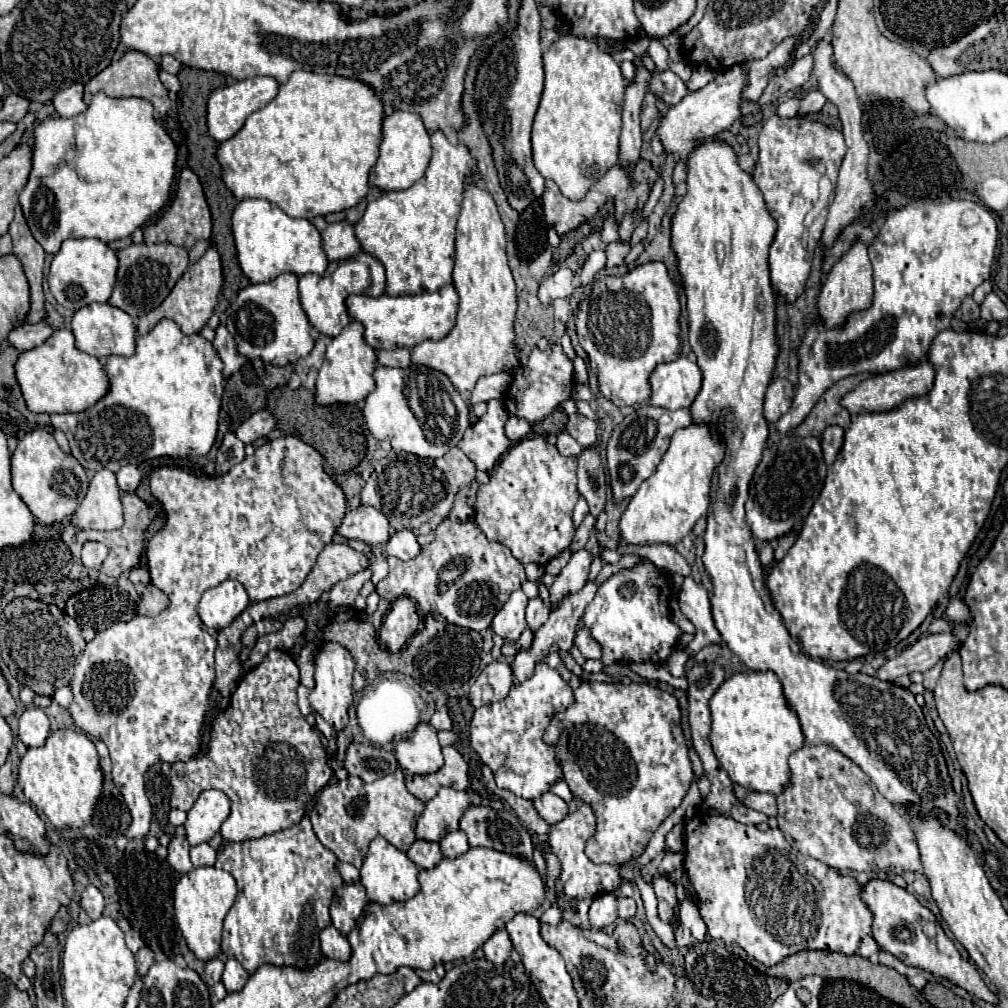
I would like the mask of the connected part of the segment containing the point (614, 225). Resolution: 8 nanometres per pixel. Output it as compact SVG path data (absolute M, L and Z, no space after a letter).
M609 215L609 217L603 221L601 239L603 239L605 243L609 243L609 241L617 241L617 239L619 239L619 223L615 221L613 215Z

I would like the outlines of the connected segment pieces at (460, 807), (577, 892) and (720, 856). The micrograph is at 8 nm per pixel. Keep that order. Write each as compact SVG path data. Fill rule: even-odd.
M451 787L439 789L435 799L431 799L425 805L423 815L417 819L417 827L415 827L417 839L441 841L441 837L445 833L459 829L459 821L461 821L463 813L469 807L475 807L475 805L503 810L501 801L483 799L469 789L467 791L457 791L457 789L451 789Z
M581 805L575 813L567 815L563 821L549 827L549 839L547 841L551 845L551 851L561 861L563 893L569 899L573 899L573 897L595 897L599 893L609 893L621 883L619 867L615 867L615 865L595 865L583 853L585 841L593 835L593 829L595 829L595 821L593 821L593 811L589 809L589 805Z
M699 811L685 825L685 871L699 901L699 913L707 925L707 933L719 943L737 943L763 965L771 967L785 957L805 951L823 949L853 955L863 937L871 935L873 913L863 903L863 885L851 877L841 875L815 859L801 857L787 841L779 828L759 831L753 825L741 825L733 817Z

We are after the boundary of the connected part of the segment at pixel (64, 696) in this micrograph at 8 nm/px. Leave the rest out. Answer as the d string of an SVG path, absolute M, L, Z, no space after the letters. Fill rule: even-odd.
M65 685L65 687L59 687L57 691L55 691L55 695L53 695L53 699L61 705L61 707L69 707L71 705L71 701L73 701L73 695L71 695L71 687L69 685Z

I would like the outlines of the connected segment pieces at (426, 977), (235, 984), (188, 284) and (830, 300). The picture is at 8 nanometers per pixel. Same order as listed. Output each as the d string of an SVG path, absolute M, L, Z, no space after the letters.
M435 965L431 971L417 969L415 973L417 973L423 981L429 981L429 983L439 983L439 981L443 979L443 975L445 975L445 969L443 969L443 965Z
M229 957L227 963L225 963L223 977L221 977L225 989L227 989L229 993L233 993L233 991L241 991L243 985L245 985L245 981L247 981L247 977L249 977L249 973L243 969L243 965L241 965L237 959Z
M209 247L205 251L205 255L189 265L189 269L181 275L181 281L177 281L177 285L173 287L173 291L169 293L169 297L153 311L149 311L147 315L139 317L139 325L137 325L137 333L139 335L145 335L149 333L161 319L171 319L179 325L179 329L185 333L185 335L193 335L193 333L199 333L207 319L211 317L215 305L217 305L217 295L219 295L219 289L221 289L221 283L223 283L223 275L221 275L221 261L219 261L219 253L215 247Z
M855 239L851 249L827 273L825 283L819 289L817 307L819 307L819 315L825 323L825 327L843 325L845 317L849 313L867 309L871 305L871 295L873 295L873 279L871 279L871 261L867 257L867 245L859 239Z

